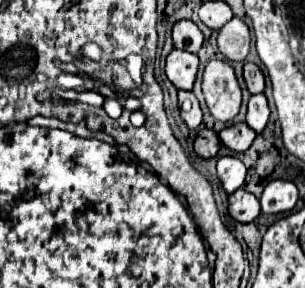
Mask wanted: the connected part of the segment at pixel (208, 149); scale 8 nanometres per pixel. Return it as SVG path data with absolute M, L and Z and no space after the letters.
M207 128L199 130L199 134L195 138L195 152L197 152L197 156L201 156L201 158L215 158L217 152L219 152L219 146L221 146L221 142L219 142L217 132L207 130Z

